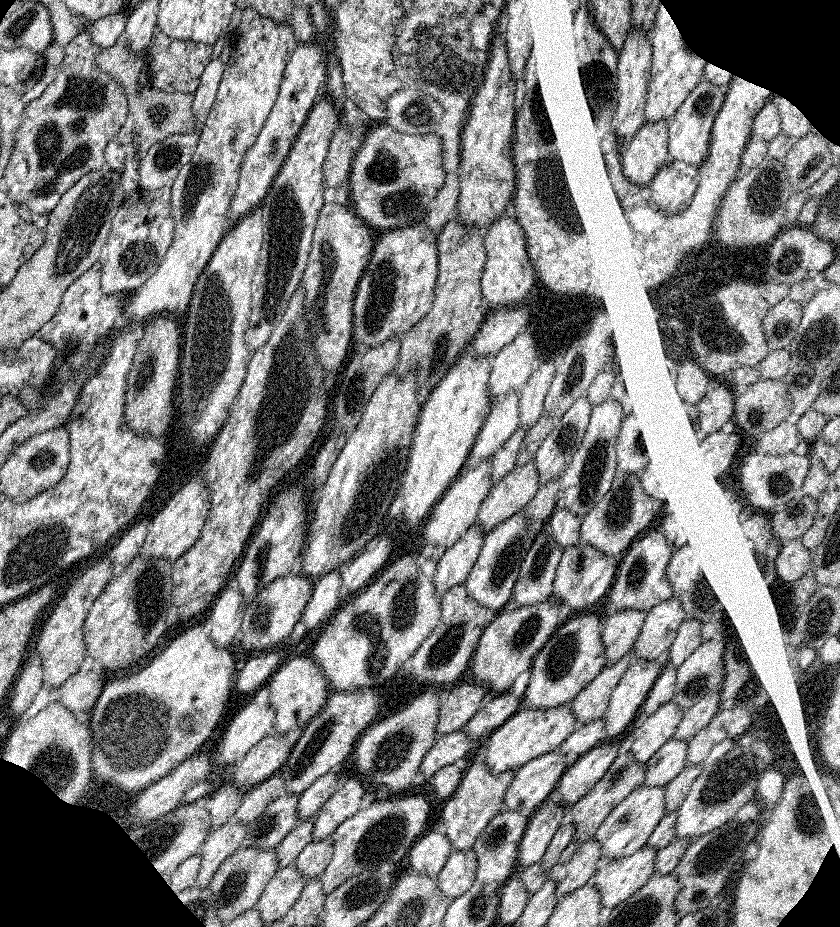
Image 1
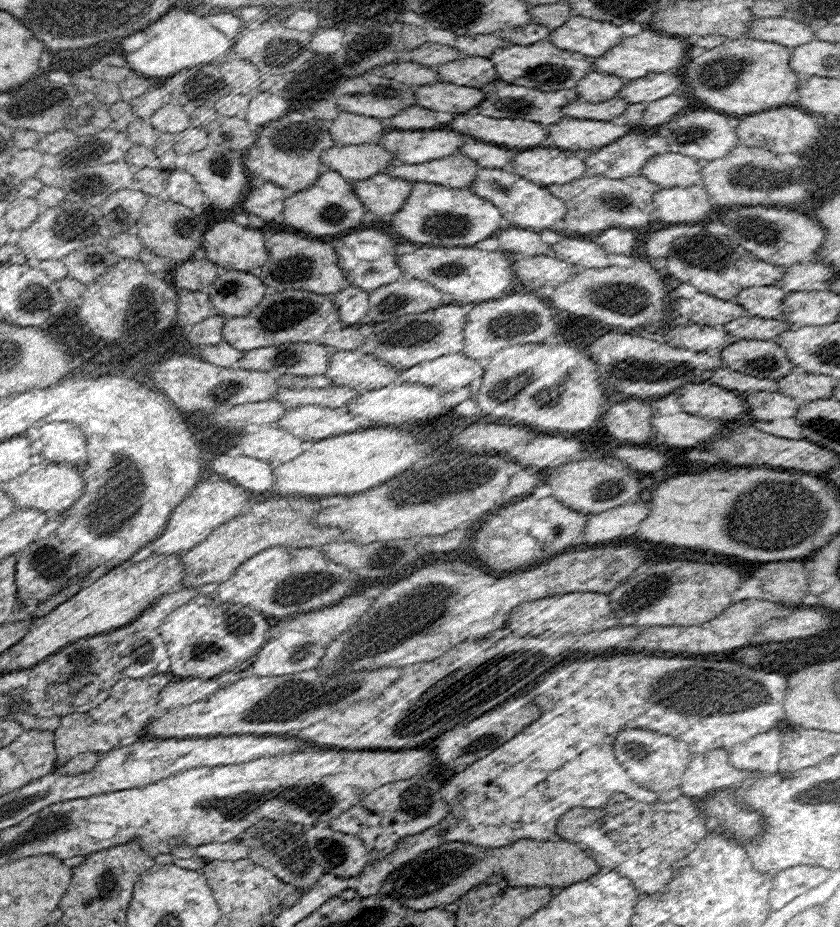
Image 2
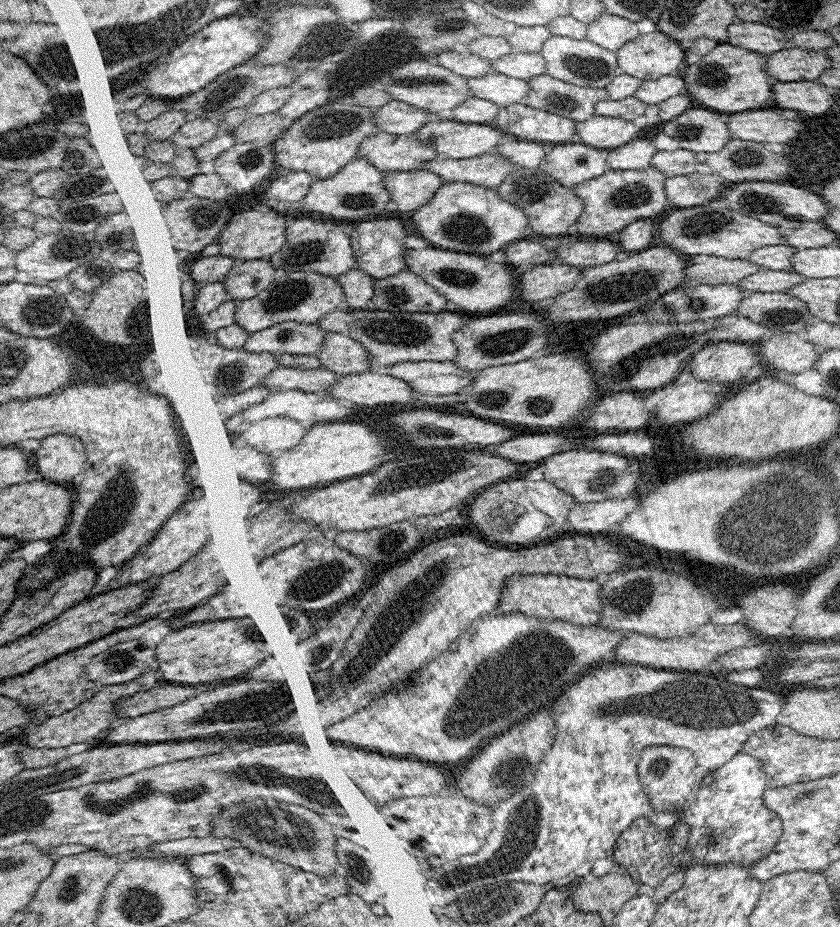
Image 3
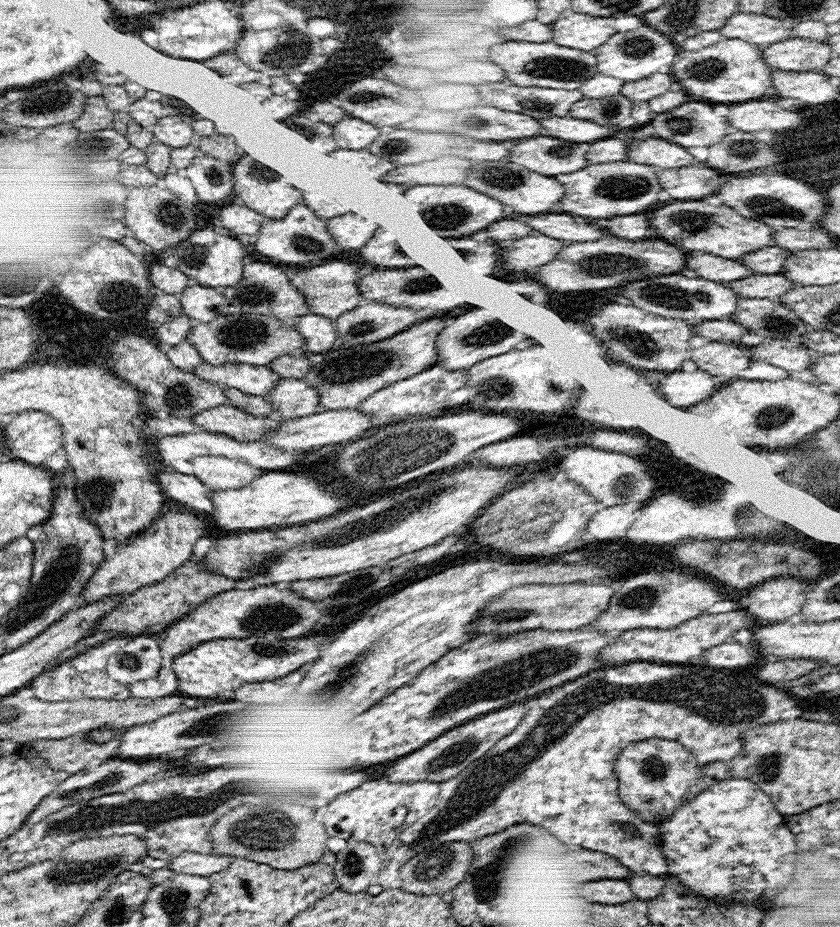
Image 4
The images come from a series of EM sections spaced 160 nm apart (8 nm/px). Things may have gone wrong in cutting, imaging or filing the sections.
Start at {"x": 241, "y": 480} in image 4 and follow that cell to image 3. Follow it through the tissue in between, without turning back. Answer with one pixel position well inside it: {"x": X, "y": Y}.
{"x": 271, "y": 436}

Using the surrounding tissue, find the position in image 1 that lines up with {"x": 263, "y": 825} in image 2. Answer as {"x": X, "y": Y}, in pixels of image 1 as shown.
{"x": 213, "y": 122}

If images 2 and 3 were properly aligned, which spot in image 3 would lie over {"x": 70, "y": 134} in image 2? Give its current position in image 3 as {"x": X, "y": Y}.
{"x": 71, "y": 176}

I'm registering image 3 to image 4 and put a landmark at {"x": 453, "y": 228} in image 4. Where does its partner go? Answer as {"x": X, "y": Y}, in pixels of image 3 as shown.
{"x": 460, "y": 237}

